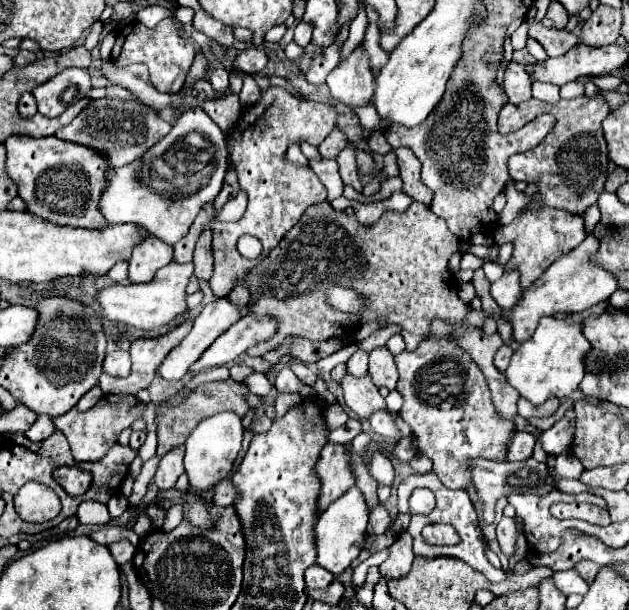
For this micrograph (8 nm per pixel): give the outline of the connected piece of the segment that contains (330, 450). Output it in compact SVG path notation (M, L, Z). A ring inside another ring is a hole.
M326 444L316 460L314 472L320 478L320 496L316 512L324 512L330 502L340 498L348 488L354 486L354 474L348 464L348 454L342 444Z

